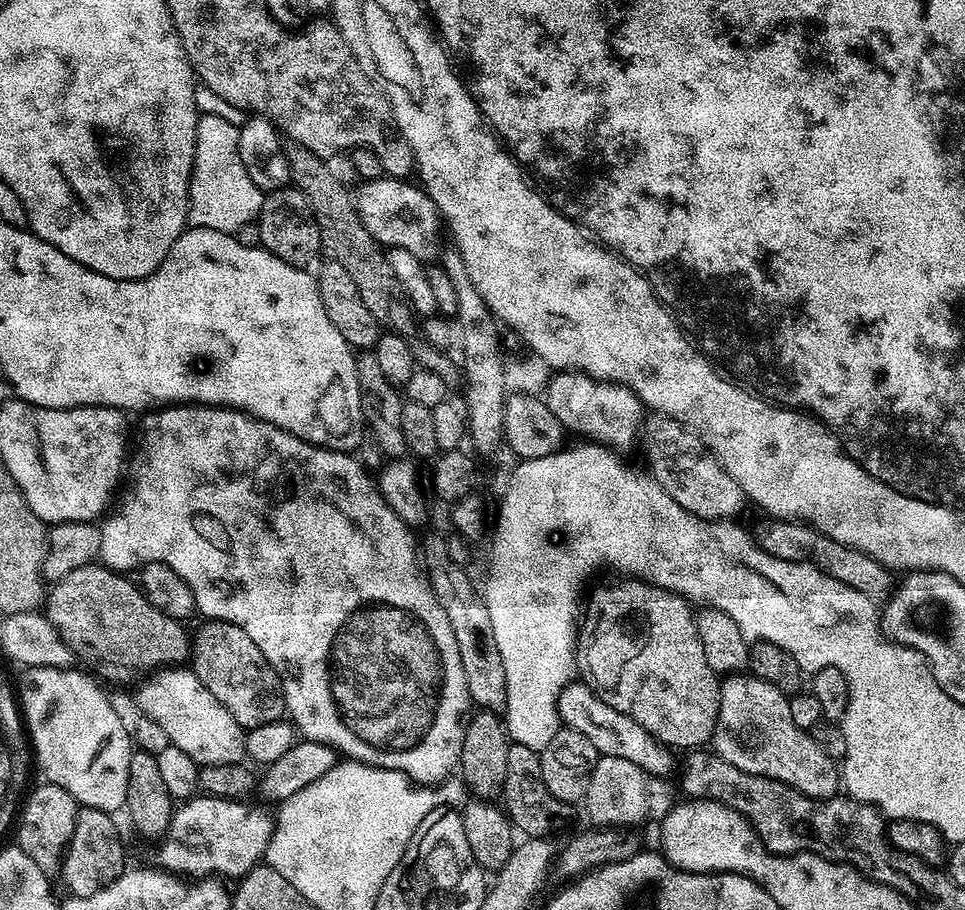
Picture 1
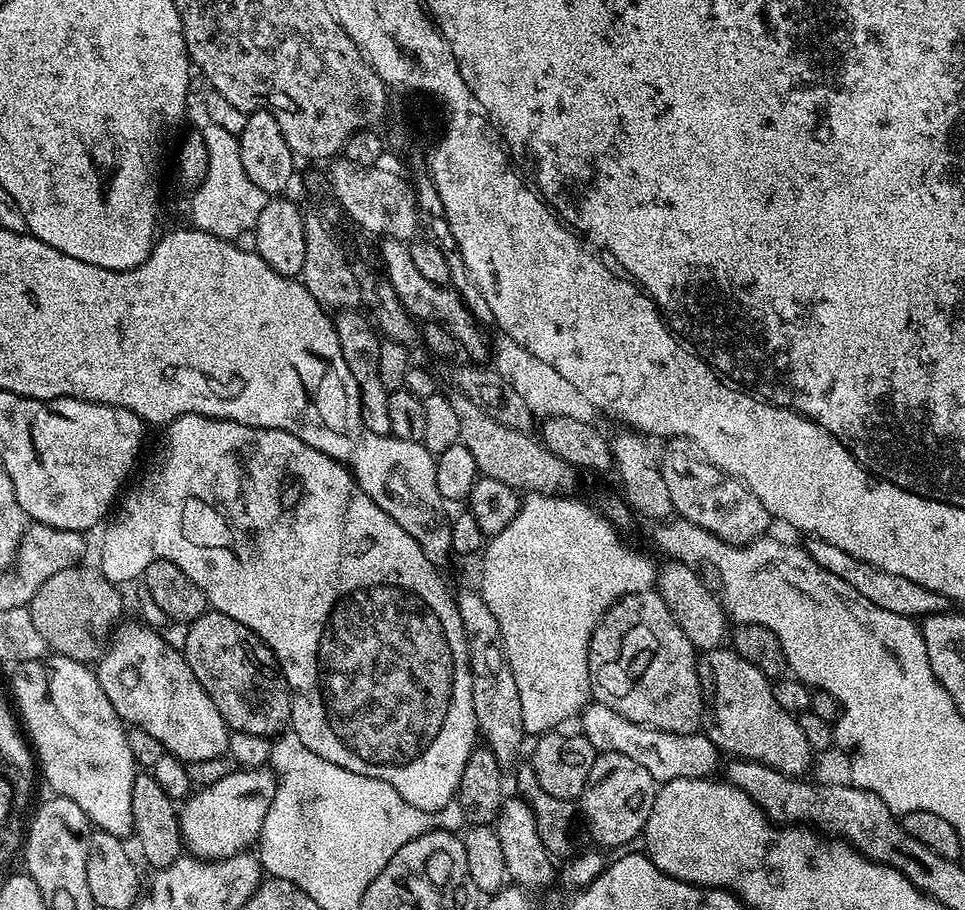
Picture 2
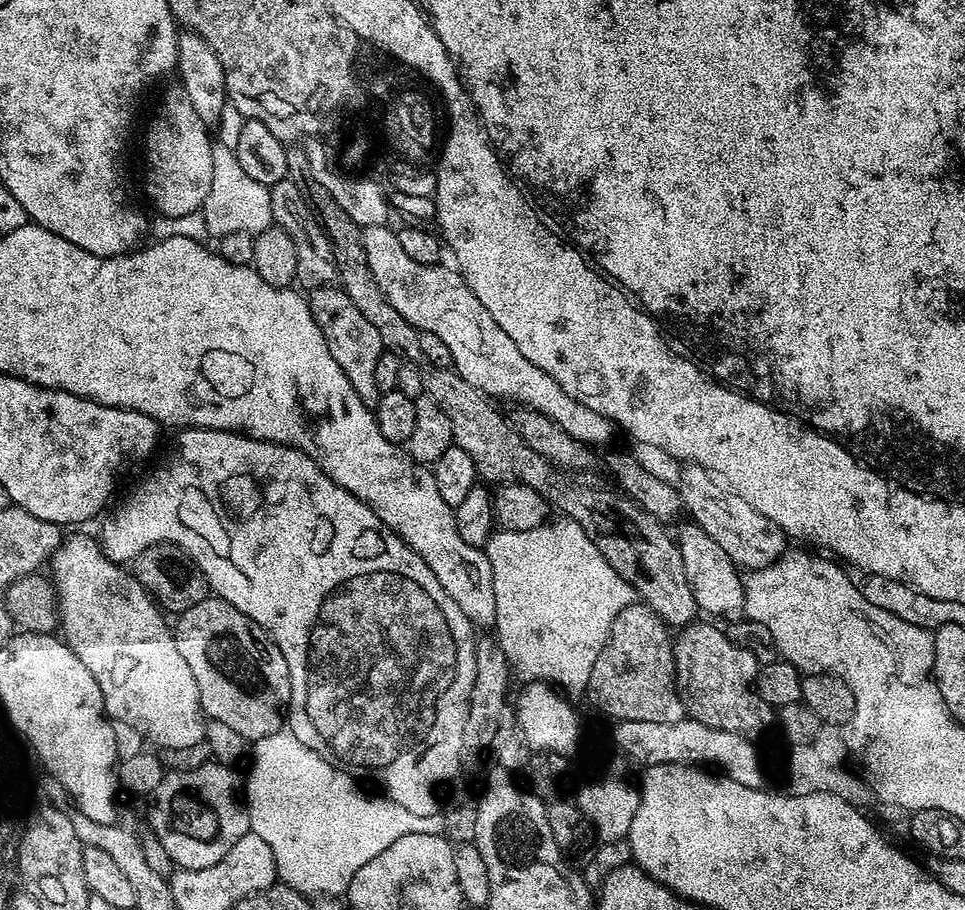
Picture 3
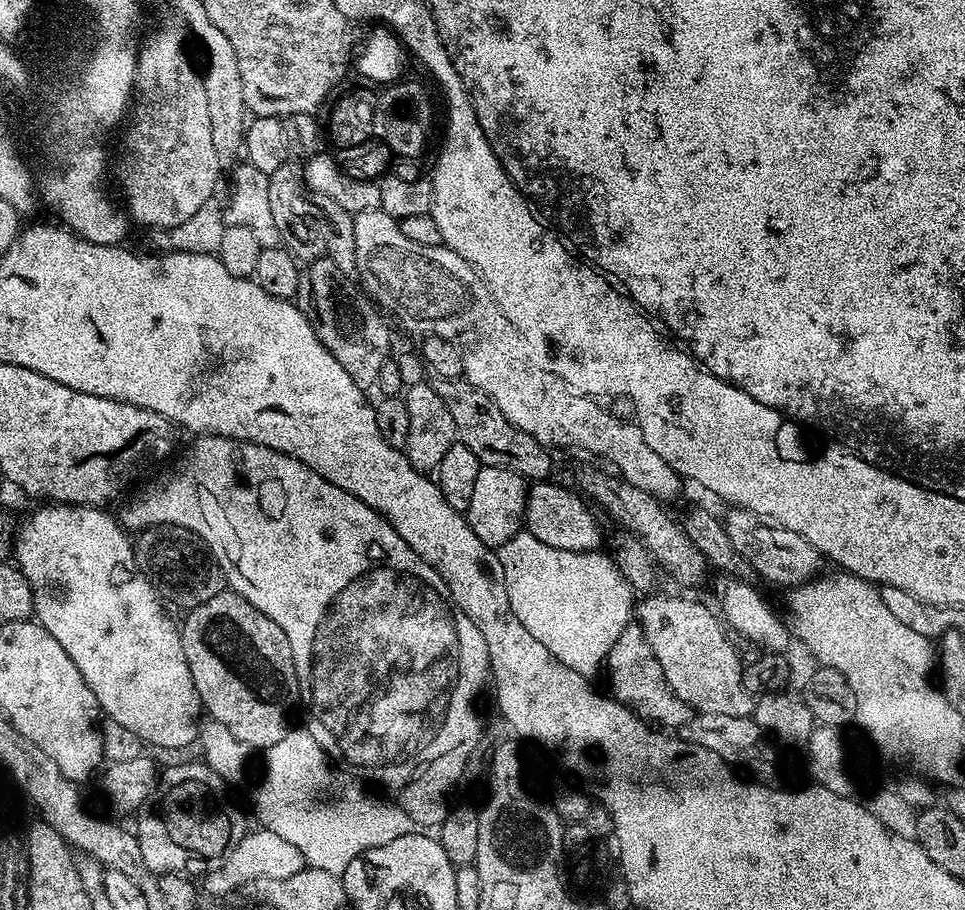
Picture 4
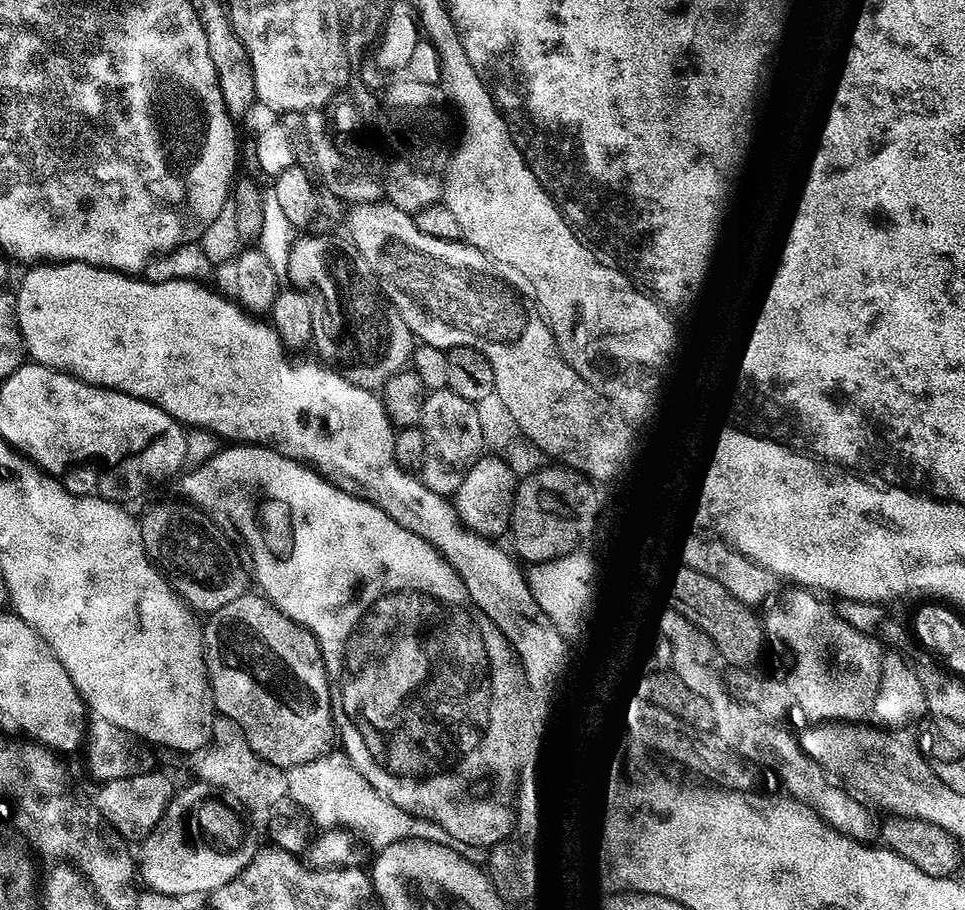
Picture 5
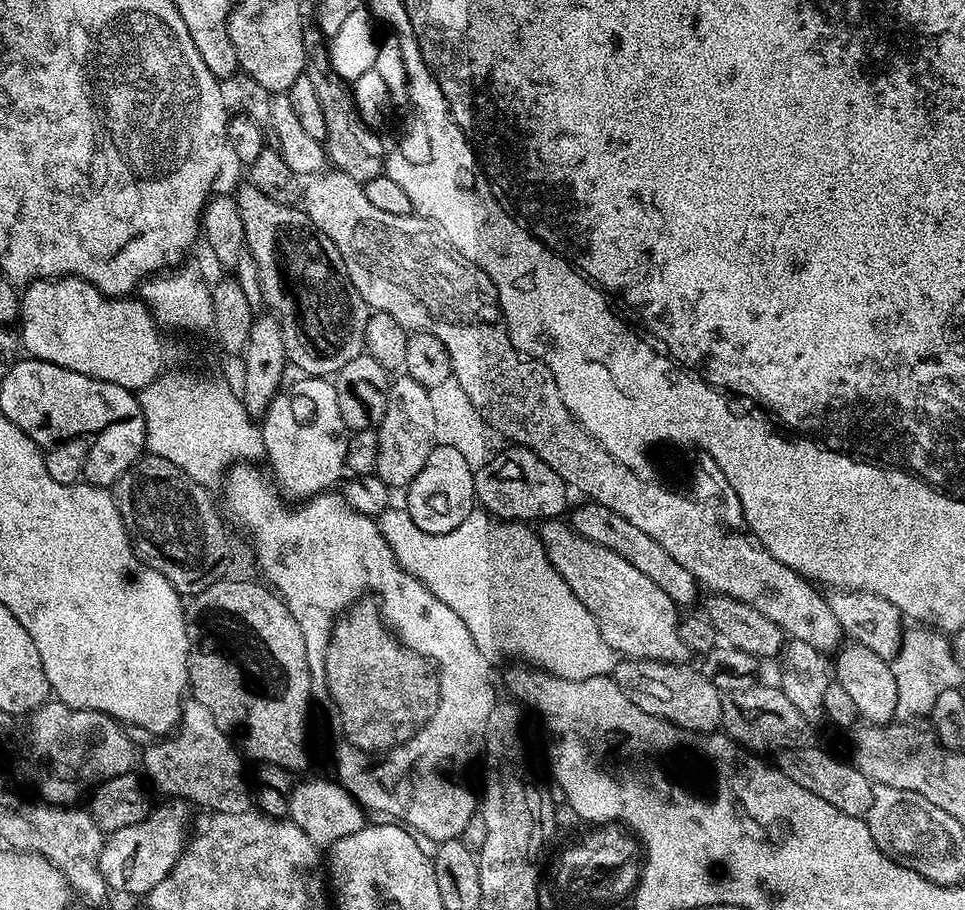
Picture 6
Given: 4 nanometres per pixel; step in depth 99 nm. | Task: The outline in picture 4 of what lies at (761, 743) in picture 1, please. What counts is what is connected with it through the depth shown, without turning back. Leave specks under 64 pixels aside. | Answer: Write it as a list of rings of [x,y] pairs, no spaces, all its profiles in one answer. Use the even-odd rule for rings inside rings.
[[[656,596],[641,608],[639,605],[638,623],[662,666],[664,684],[672,687],[676,700],[685,700],[705,716],[748,718],[753,715],[753,693],[743,686],[745,665],[740,662],[735,646],[728,641],[729,633],[715,611],[712,613],[696,600]]]

